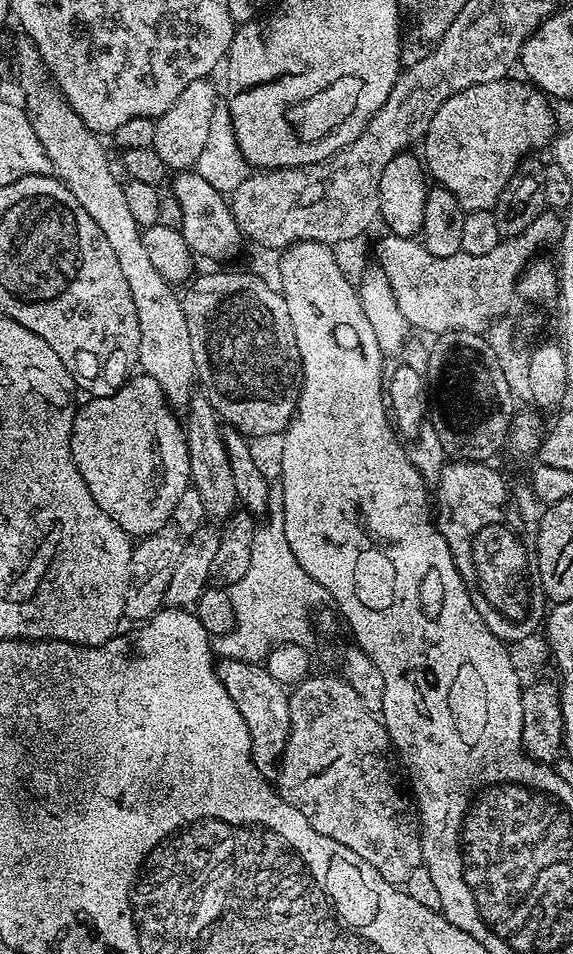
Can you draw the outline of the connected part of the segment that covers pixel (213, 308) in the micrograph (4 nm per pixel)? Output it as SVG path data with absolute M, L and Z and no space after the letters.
M208 272L199 276L187 285L188 293L182 296L199 383L225 425L249 438L279 437L296 414L302 383L294 322L290 322L290 310L286 310L283 295L248 272Z

